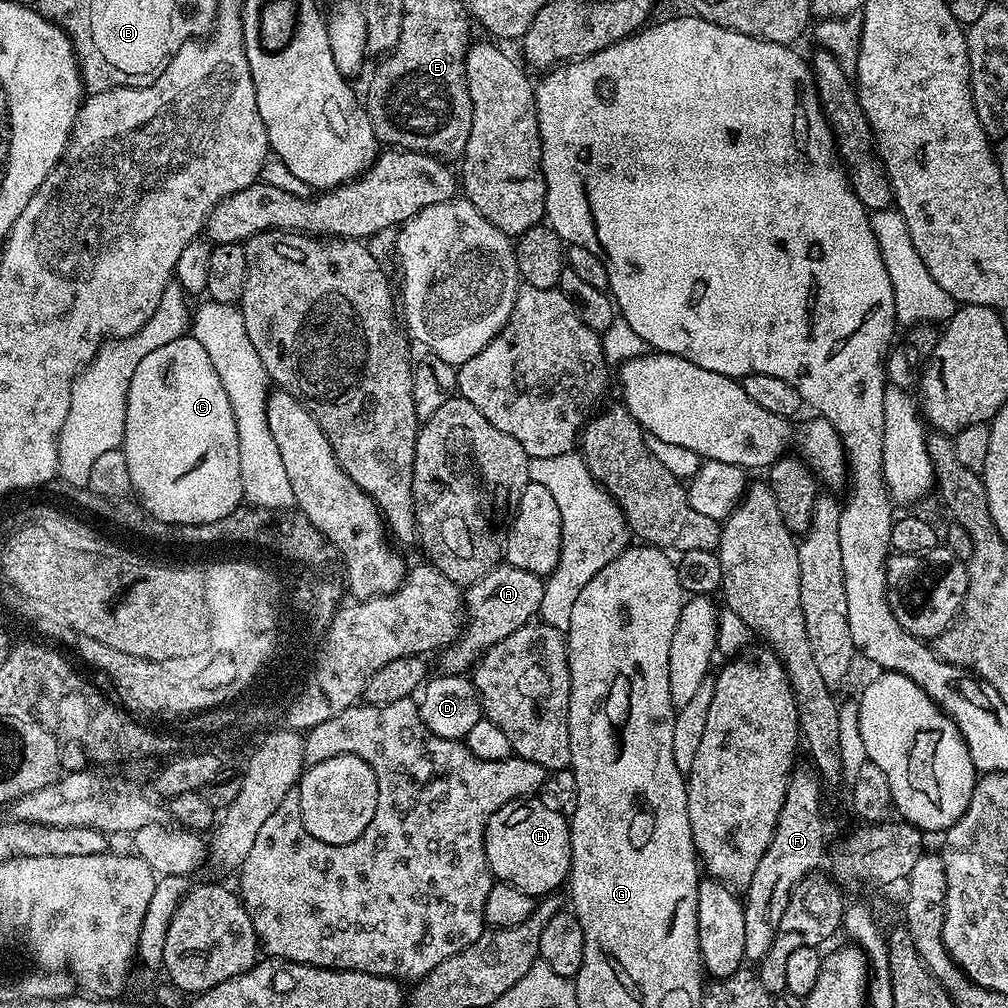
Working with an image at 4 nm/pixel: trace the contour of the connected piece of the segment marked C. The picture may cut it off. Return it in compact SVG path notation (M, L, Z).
M185 334L179 336L174 342L166 342L166 346L158 346L158 350L146 354L138 370L134 370L134 378L130 378L130 390L126 402L126 430L124 431L123 450L126 454L126 466L132 468L132 481L134 490L140 492L144 504L156 512L156 516L164 516L164 520L216 520L216 516L224 516L228 508L236 504L236 496L240 496L240 476L236 476L236 463L238 462L238 426L234 426L234 410L230 410L230 398L226 398L226 390L222 386L222 378L218 378L218 370L210 362L210 354L202 342L198 342Z

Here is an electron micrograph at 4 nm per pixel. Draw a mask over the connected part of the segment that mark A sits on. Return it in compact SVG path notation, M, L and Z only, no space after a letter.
M501 562L490 569L480 580L467 585L463 593L466 623L462 631L447 648L439 653L440 664L445 673L464 674L484 655L485 650L502 642L522 626L533 623L542 606L544 580L530 570L518 570L518 566Z

